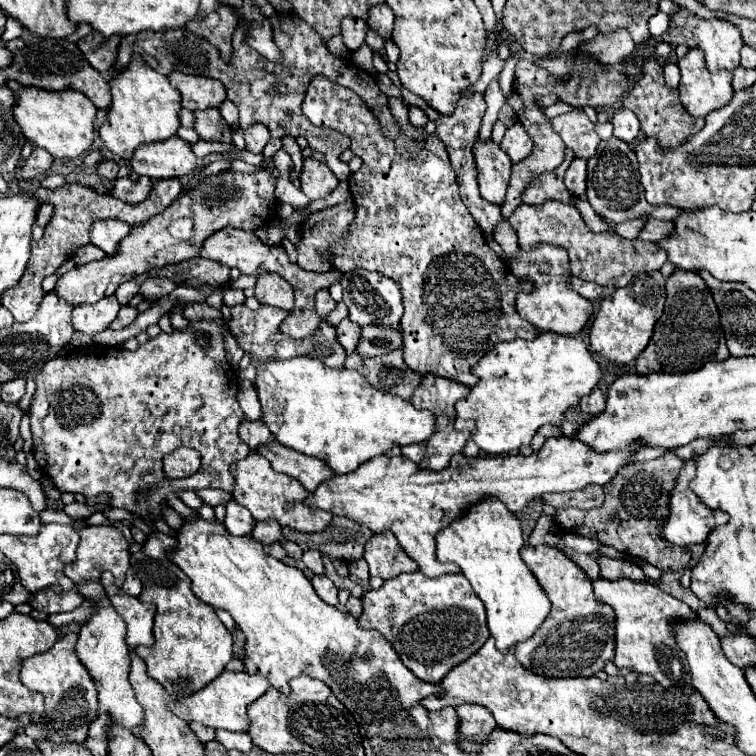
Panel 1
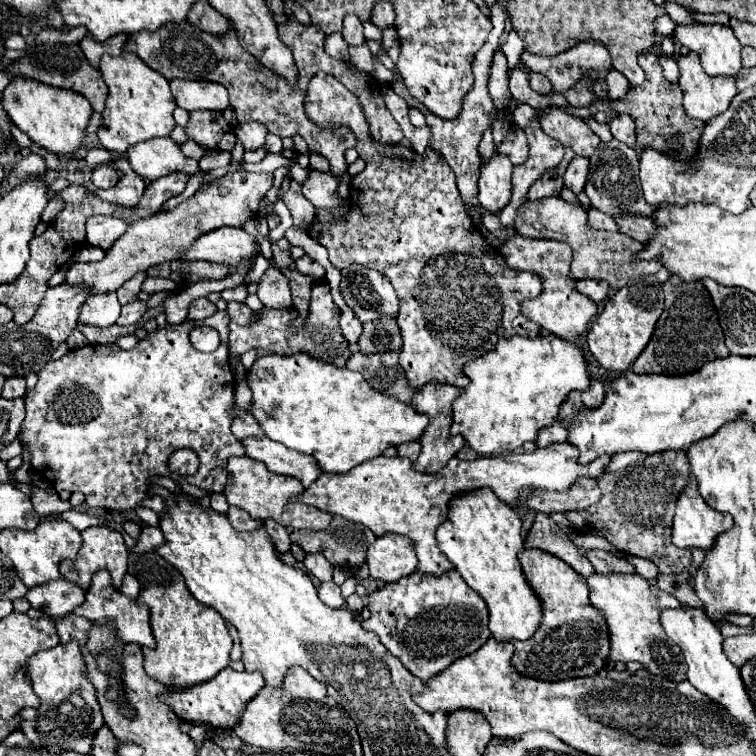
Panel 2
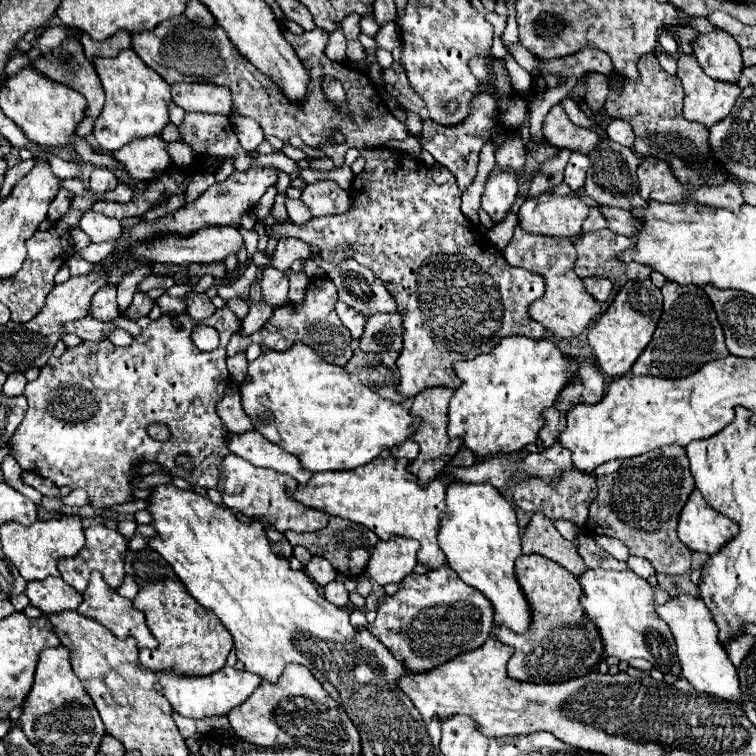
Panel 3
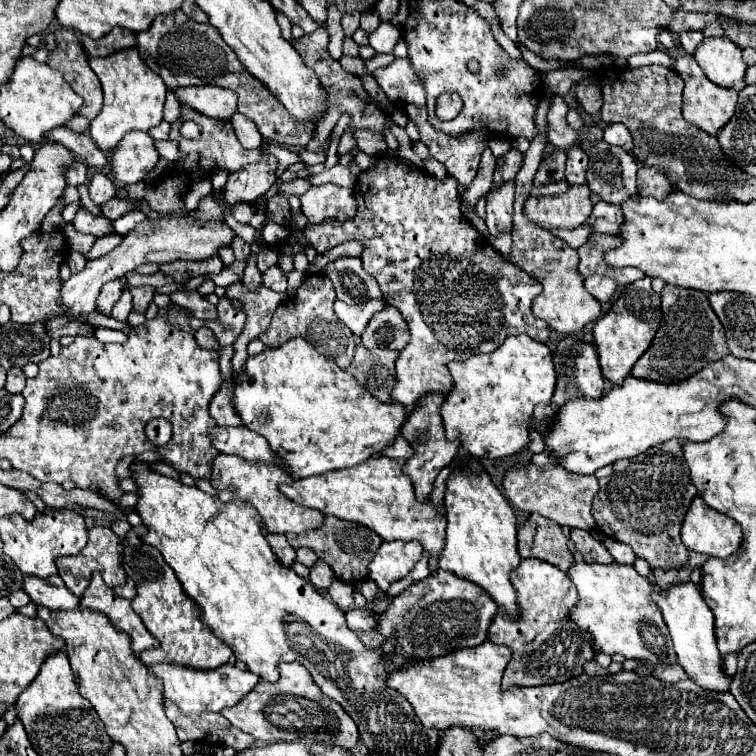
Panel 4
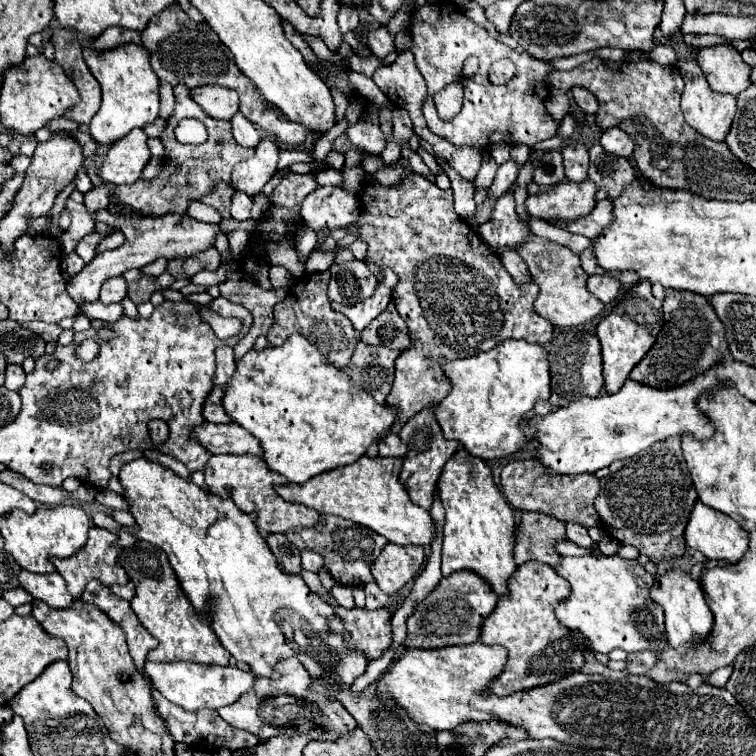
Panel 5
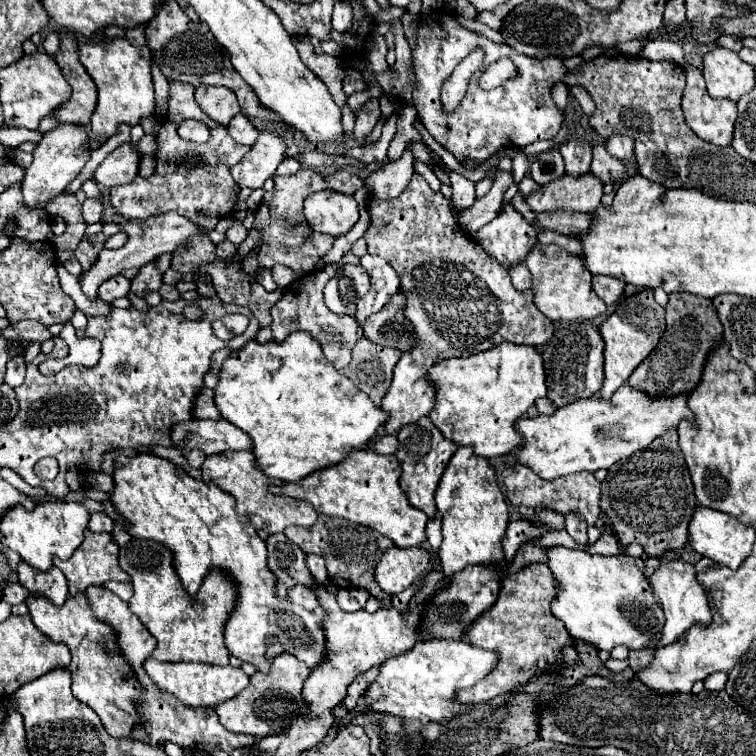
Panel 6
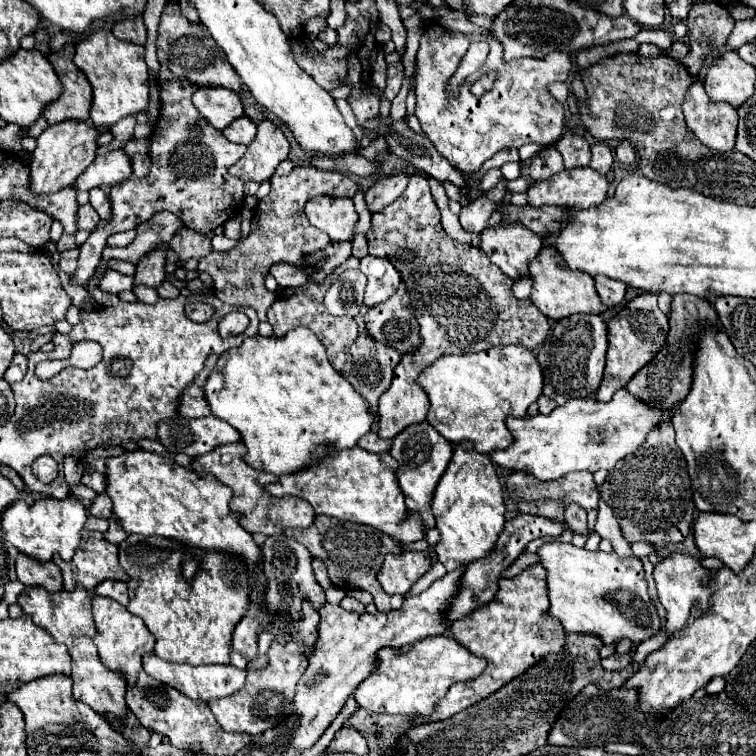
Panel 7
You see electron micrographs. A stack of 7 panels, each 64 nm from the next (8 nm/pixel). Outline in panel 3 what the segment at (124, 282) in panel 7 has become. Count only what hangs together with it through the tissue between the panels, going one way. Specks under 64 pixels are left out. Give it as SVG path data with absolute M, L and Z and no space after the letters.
M100 288L92 296L92 304L88 310L88 316L100 320L100 322L112 322L120 316L118 302L116 302L116 288Z

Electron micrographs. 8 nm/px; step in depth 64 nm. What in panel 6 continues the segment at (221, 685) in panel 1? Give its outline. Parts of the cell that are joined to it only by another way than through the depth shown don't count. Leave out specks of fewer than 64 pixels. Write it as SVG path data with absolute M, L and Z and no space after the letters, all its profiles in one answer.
M148 658L144 662L144 670L162 692L168 692L170 696L174 696L188 708L196 708L196 706L214 708L222 702L232 700L250 684L250 678L240 668L232 668L232 666L210 666L210 664L192 664L192 662L158 662L154 658Z

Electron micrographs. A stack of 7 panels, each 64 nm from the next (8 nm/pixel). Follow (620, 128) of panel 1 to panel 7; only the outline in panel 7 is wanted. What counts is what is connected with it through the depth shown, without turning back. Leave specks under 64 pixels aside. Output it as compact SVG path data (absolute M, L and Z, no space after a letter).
M620 140L620 142L614 146L614 154L616 154L616 158L618 158L620 162L624 162L624 164L632 164L634 158L636 158L634 148L632 148L632 144L630 144L628 140Z

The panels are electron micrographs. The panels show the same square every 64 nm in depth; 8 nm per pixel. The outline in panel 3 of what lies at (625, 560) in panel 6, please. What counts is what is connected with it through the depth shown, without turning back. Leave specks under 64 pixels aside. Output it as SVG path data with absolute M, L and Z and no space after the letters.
M590 570L580 578L584 598L582 606L600 632L604 636L604 652L608 656L616 656L624 662L632 658L644 658L654 664L656 670L664 674L682 674L680 660L676 656L676 646L668 640L668 626L656 614L656 588L650 586L644 578L636 576L632 570L614 572L614 570Z

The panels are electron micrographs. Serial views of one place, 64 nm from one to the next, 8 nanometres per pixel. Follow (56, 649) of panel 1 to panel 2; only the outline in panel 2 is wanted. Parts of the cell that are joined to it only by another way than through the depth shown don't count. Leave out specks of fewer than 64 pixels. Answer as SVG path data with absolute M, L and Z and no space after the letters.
M70 640L66 644L58 644L52 650L36 652L36 656L28 660L28 680L32 682L32 690L42 700L38 718L32 722L24 720L24 724L20 724L28 740L36 748L44 748L48 752L74 750L88 754L92 750L92 736L96 734L96 728L104 724L104 718L96 700L96 688L86 678L86 664L80 644Z

